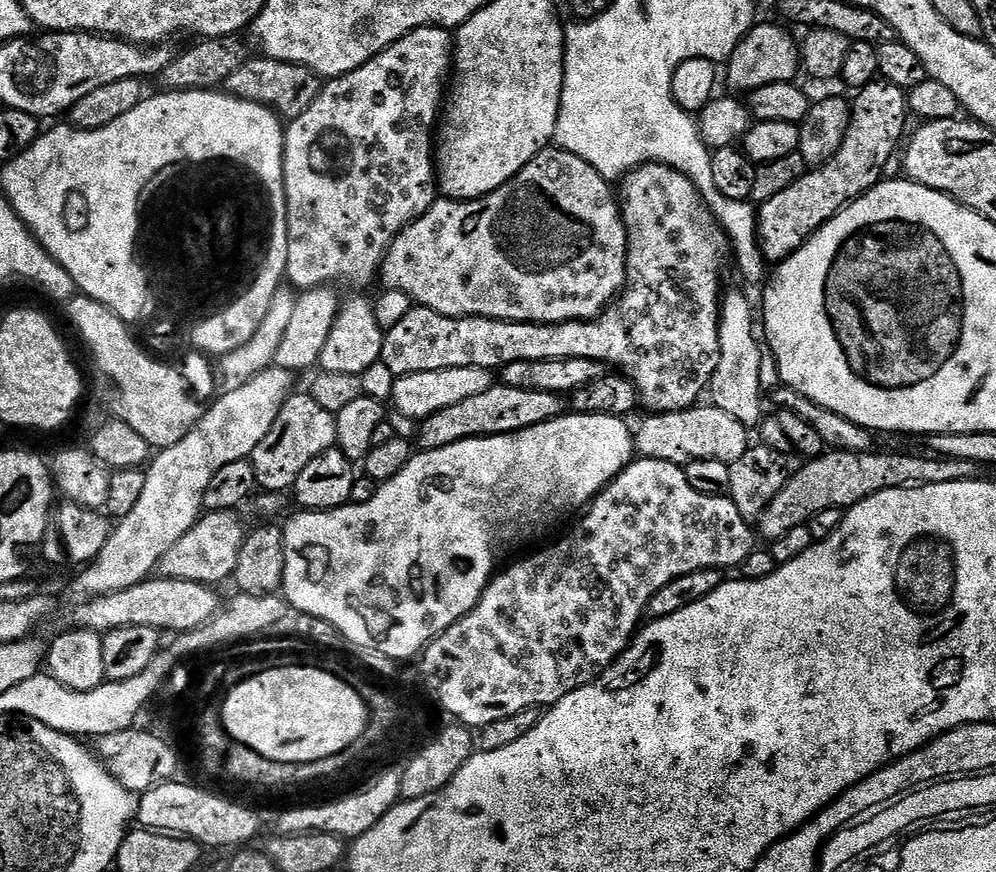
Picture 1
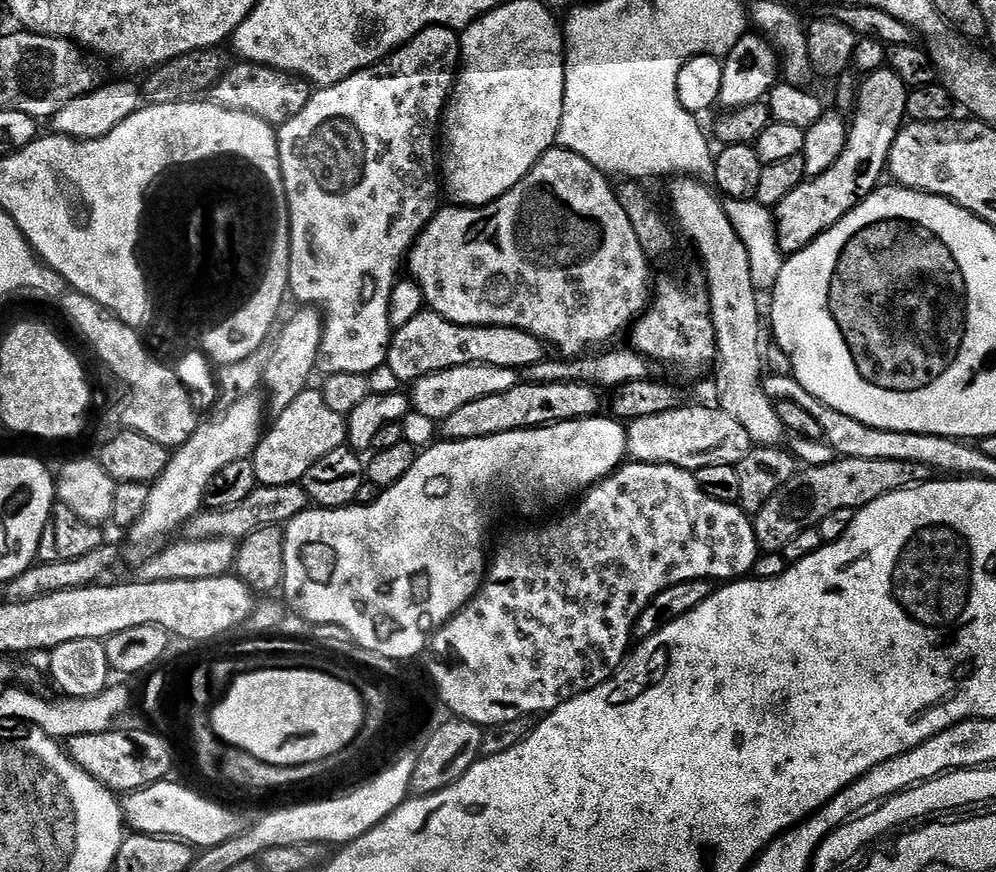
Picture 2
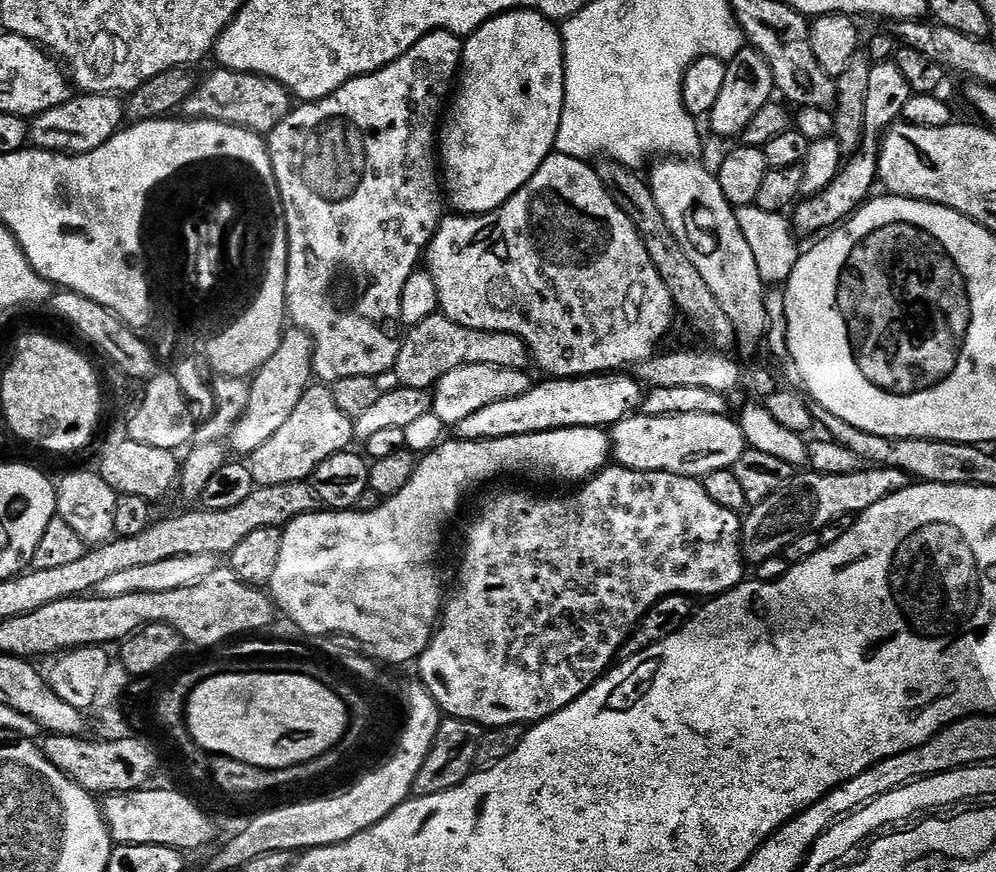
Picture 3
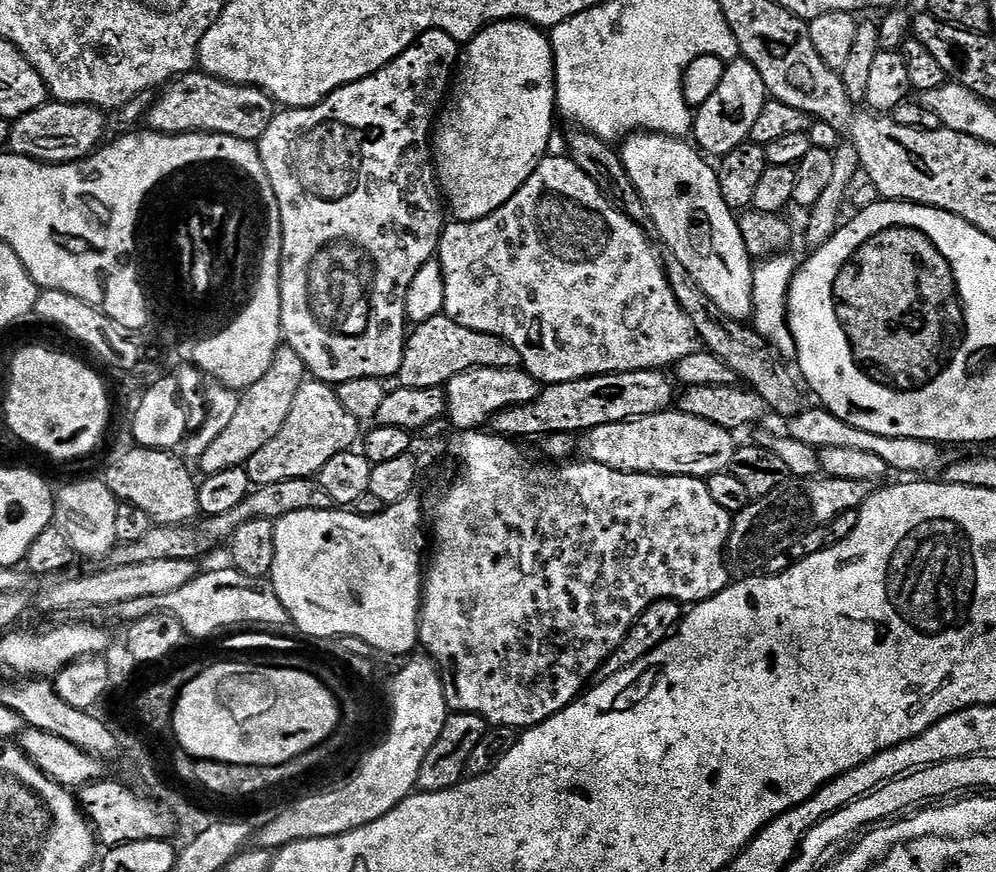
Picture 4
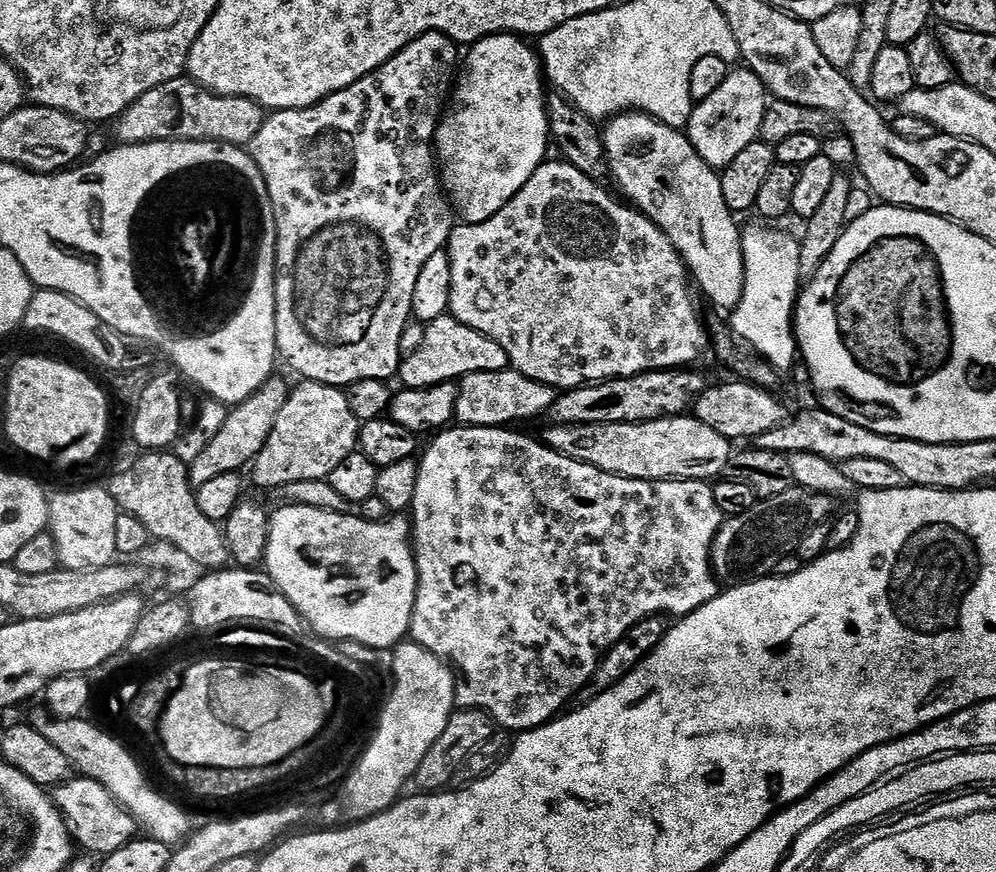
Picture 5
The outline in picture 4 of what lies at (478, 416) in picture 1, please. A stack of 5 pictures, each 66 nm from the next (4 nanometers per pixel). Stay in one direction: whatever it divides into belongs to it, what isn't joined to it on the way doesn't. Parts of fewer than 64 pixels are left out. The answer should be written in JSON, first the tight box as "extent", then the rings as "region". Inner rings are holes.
{"extent":[490,370,674,438],"region":[[[649,370],[646,372],[612,372],[609,376],[591,376],[585,380],[575,380],[574,382],[562,382],[561,384],[549,384],[541,391],[539,398],[534,402],[526,402],[522,406],[514,406],[513,408],[507,408],[502,410],[496,416],[493,416],[490,421],[490,428],[497,436],[506,436],[509,438],[521,438],[520,436],[541,436],[541,438],[547,438],[549,436],[558,436],[561,434],[587,434],[591,428],[597,428],[598,426],[606,426],[607,424],[621,424],[623,420],[634,420],[637,416],[653,416],[659,412],[669,411],[674,404],[674,392],[672,396],[672,384],[673,381],[667,380],[664,377],[665,373],[660,370]]]}

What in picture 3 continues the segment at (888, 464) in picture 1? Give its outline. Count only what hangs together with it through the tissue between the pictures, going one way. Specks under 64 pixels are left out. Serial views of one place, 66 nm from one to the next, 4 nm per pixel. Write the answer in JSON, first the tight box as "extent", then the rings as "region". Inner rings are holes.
{"extent":[740,466,910,566],"region":[[[861,466],[856,472],[846,474],[805,471],[801,476],[800,473],[793,474],[781,488],[770,494],[770,498],[747,509],[740,529],[740,551],[749,565],[755,566],[781,555],[790,542],[808,532],[820,532],[842,515],[870,510],[874,502],[882,502],[882,498],[898,494],[898,490],[910,483],[908,473],[883,466]]]}

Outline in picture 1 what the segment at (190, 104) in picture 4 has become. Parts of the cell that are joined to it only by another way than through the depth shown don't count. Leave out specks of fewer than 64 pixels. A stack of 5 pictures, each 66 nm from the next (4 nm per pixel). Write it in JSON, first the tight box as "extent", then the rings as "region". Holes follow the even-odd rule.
{"extent":[226,54,321,121],"region":[[[256,54],[244,66],[235,71],[226,82],[231,95],[241,96],[243,100],[258,102],[275,110],[285,121],[296,120],[320,97],[321,77],[301,64],[291,64],[275,60],[263,54]]]}

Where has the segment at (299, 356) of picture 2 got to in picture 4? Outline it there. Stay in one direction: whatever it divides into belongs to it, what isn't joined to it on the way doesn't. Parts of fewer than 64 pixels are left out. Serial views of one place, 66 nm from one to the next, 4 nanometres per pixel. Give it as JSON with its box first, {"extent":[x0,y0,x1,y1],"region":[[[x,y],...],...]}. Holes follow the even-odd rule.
{"extent":[198,347,306,476],"region":[[[280,347],[274,354],[274,362],[270,362],[270,370],[266,370],[266,374],[262,374],[262,378],[254,382],[254,386],[239,393],[238,410],[235,411],[230,426],[210,443],[206,452],[198,459],[201,473],[209,476],[218,474],[218,470],[245,467],[248,460],[254,458],[254,454],[258,454],[258,450],[262,450],[262,446],[266,446],[266,442],[270,442],[270,438],[274,438],[278,430],[282,430],[282,422],[286,422],[290,406],[294,406],[294,398],[305,379],[306,369],[302,358],[298,358],[292,348]]]}

